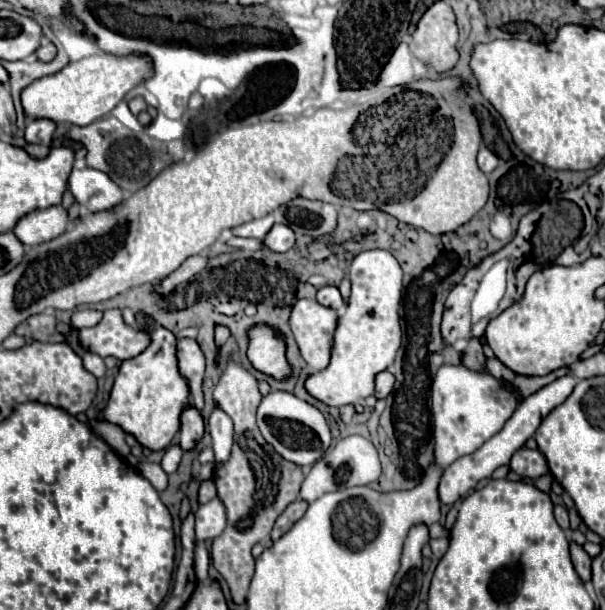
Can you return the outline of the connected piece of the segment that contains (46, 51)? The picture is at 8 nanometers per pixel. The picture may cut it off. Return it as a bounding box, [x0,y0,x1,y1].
[35,37,57,61]

